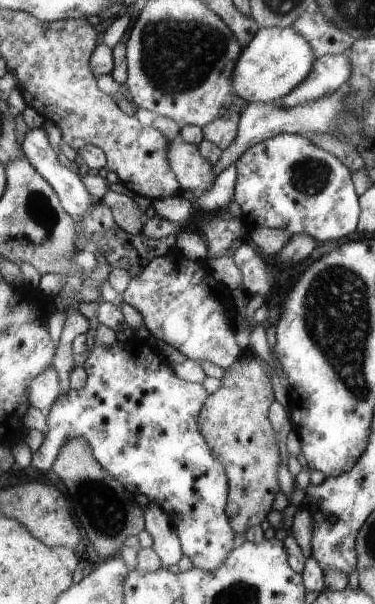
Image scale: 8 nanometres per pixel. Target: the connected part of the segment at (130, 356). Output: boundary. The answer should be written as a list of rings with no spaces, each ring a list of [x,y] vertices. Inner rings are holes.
[[[130,339],[127,342],[116,342],[110,349],[106,349],[104,345],[95,345],[88,355],[83,365],[84,371],[87,375],[86,385],[74,391],[70,389],[68,393],[59,395],[58,399],[51,405],[51,409],[48,415],[47,425],[49,427],[48,435],[38,450],[32,453],[32,460],[30,466],[42,473],[46,473],[48,469],[52,468],[54,461],[58,457],[58,453],[62,449],[62,445],[74,437],[82,437],[88,445],[90,445],[90,451],[94,455],[94,459],[104,467],[104,471],[108,471],[110,477],[114,477],[122,487],[125,487],[130,493],[140,493],[140,495],[146,495],[149,501],[152,503],[158,503],[166,513],[170,516],[171,523],[174,525],[177,536],[181,543],[181,550],[192,562],[192,567],[196,569],[203,569],[214,573],[217,569],[220,569],[222,565],[229,559],[230,553],[234,551],[234,539],[236,537],[236,531],[233,529],[232,522],[226,515],[227,497],[228,497],[228,480],[226,477],[226,470],[222,467],[222,464],[212,455],[209,444],[205,440],[205,436],[198,429],[198,421],[200,420],[201,409],[205,405],[205,401],[208,400],[208,393],[202,389],[202,383],[187,382],[176,377],[176,374],[169,368],[169,363],[159,353],[156,347],[148,347],[148,344],[139,339]]]

